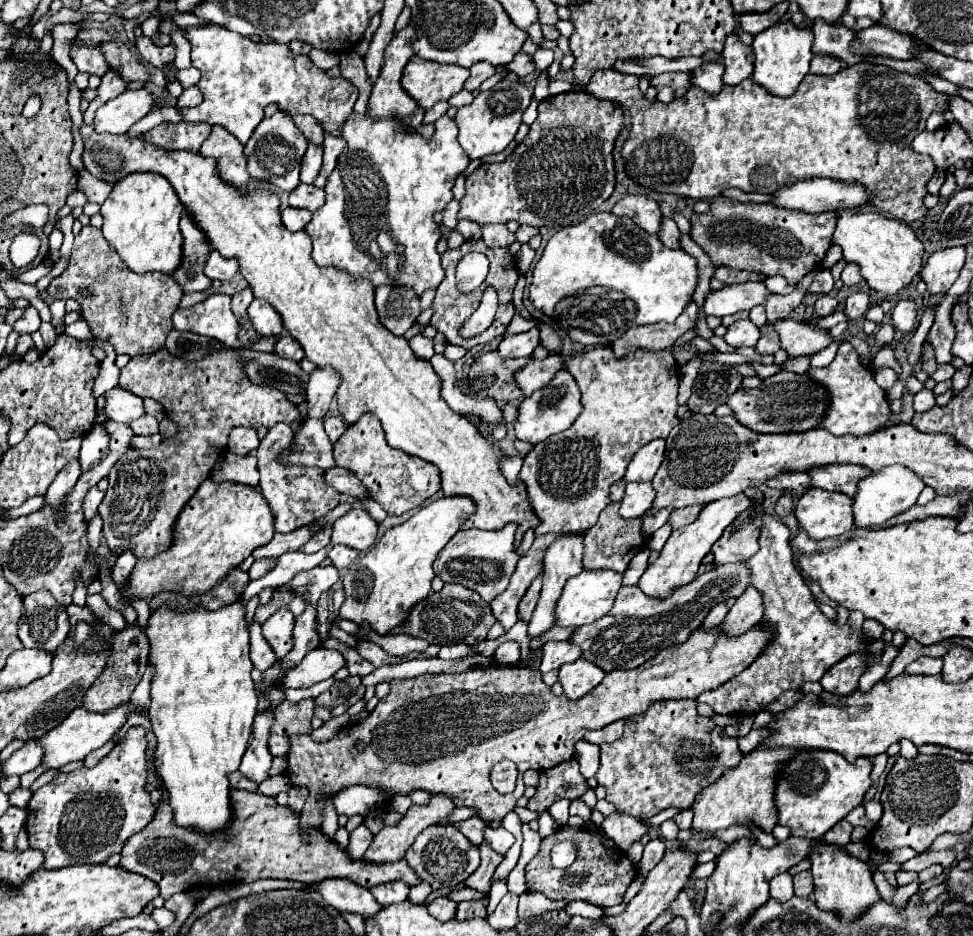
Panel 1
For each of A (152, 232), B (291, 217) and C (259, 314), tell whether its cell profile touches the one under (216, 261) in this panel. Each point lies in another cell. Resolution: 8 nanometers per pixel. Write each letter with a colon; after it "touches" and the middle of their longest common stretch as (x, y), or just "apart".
A: apart
B: apart
C: apart

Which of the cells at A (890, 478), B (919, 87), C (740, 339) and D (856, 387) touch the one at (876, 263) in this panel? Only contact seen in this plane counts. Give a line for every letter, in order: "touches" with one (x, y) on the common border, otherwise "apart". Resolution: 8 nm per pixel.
A: apart
B: touches (898, 219)
C: apart
D: apart

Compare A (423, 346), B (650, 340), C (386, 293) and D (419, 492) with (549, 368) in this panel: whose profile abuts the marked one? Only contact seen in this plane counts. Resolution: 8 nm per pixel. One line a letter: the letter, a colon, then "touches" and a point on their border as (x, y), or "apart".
A: apart
B: apart
C: apart
D: apart

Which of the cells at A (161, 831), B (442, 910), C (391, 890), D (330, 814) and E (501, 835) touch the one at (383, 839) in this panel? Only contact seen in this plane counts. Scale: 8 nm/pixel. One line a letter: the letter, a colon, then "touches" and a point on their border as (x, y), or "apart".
A: touches (382, 862)
B: apart
C: apart
D: apart
E: apart

